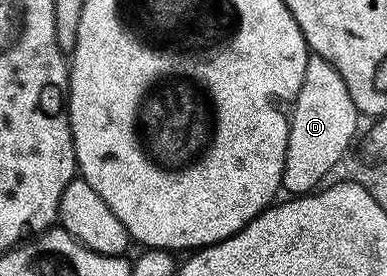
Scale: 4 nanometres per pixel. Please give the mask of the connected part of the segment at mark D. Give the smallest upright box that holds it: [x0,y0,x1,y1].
[282,54,359,197]

